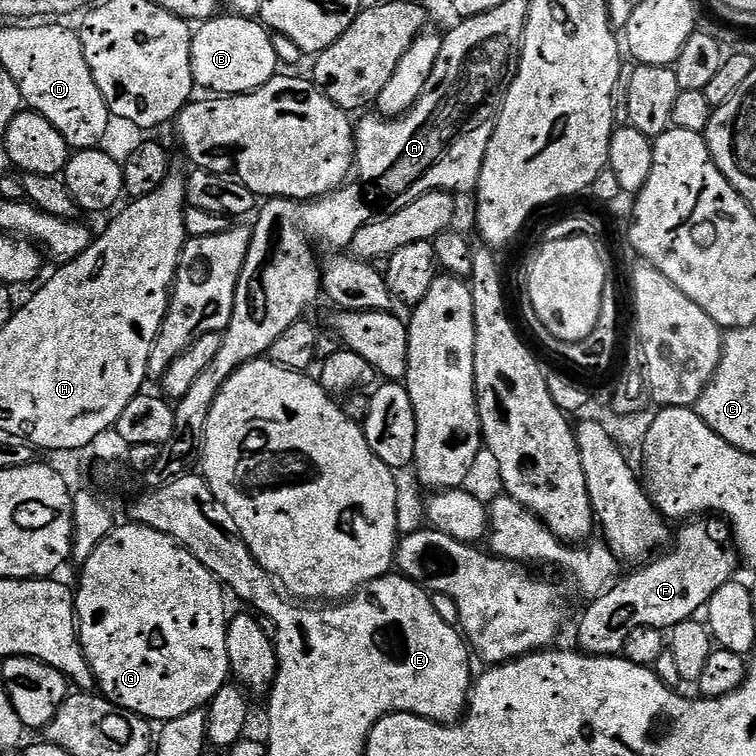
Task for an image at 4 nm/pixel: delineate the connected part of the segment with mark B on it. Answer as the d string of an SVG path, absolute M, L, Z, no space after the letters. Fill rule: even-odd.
M217 14L211 20L203 21L192 33L192 78L197 89L209 88L209 93L221 96L241 96L243 92L258 90L278 74L278 61L271 41L273 33L260 23L259 19L235 14Z

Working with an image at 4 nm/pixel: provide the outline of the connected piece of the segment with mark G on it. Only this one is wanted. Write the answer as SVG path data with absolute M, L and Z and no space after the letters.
M127 522L113 527L111 534L92 551L90 558L83 561L80 572L80 585L75 585L76 622L80 629L80 645L90 662L90 670L96 675L99 691L108 699L114 701L119 708L130 710L134 714L144 717L149 722L163 722L182 718L182 714L190 714L195 708L204 708L209 700L222 690L222 686L229 683L230 665L228 663L228 622L230 611L224 605L226 589L194 554L190 554L177 540L162 534L158 530L148 528L145 524Z

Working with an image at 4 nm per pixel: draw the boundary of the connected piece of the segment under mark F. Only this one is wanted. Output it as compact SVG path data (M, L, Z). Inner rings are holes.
M692 518L687 521L683 526L684 529L680 533L675 533L674 544L676 540L676 552L665 551L663 554L657 555L655 558L649 559L643 566L637 567L636 572L633 576L628 576L617 579L615 583L611 585L603 594L595 597L591 601L592 604L584 612L584 617L580 620L580 629L576 632L576 640L578 643L579 651L589 656L620 656L623 653L624 647L626 646L626 638L630 638L630 630L638 630L638 626L650 626L651 628L659 628L661 630L670 630L678 622L686 622L687 620L693 619L697 615L696 611L703 609L707 605L708 599L721 588L727 580L733 579L737 575L736 564L738 565L737 548L733 543L733 536L731 527L723 519L720 518Z

